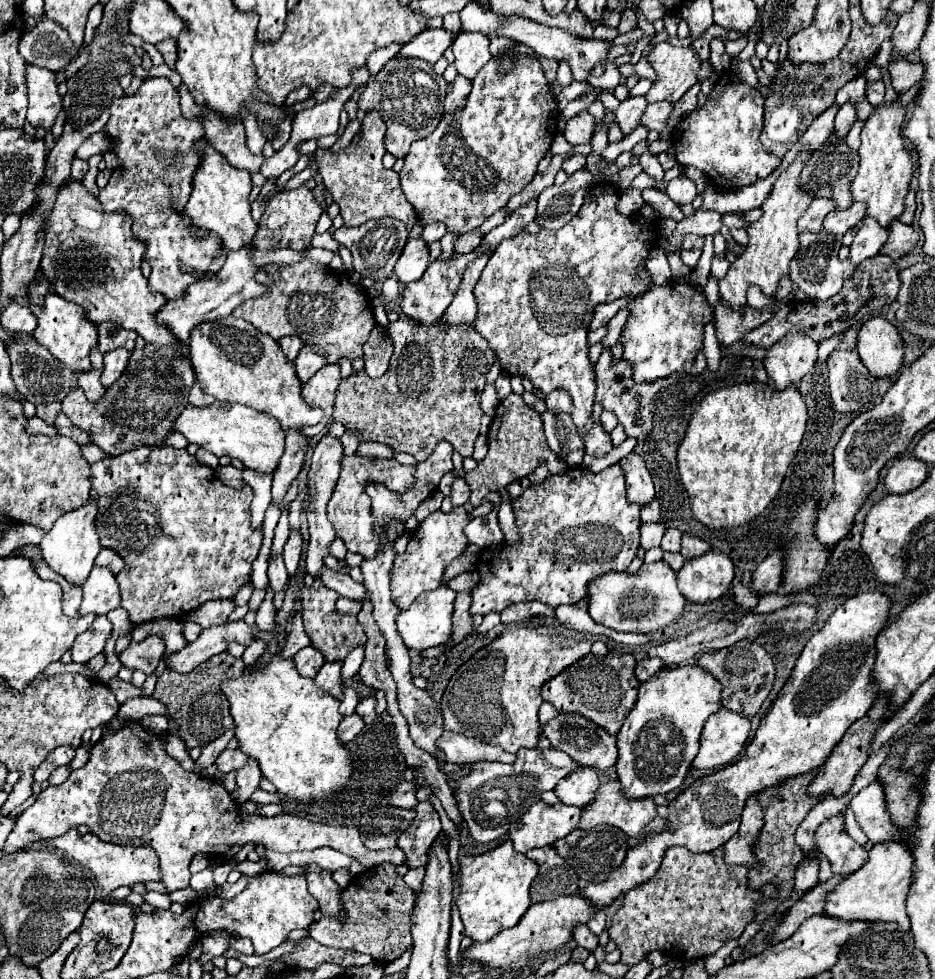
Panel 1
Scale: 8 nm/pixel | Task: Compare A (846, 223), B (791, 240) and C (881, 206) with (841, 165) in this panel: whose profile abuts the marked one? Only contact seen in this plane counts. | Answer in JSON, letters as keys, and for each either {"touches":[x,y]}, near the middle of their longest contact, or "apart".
{"A":{"touches":[846,207]},"B":{"touches":[800,177]},"C":{"touches":[854,177]}}

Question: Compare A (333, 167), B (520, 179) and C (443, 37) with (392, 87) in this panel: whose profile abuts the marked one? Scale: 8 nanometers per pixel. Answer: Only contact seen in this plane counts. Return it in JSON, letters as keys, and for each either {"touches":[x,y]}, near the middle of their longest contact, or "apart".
{"A":{"touches":[385,125]},"B":{"touches":[424,137]},"C":{"touches":[415,57]}}

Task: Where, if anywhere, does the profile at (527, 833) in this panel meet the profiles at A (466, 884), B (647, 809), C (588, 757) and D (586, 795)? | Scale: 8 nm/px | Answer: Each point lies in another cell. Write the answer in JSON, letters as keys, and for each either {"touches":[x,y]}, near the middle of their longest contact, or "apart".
{"A":{"touches":[515,849]},"B":{"touches":[579,818]},"C":"apart","D":{"touches":[570,805]}}

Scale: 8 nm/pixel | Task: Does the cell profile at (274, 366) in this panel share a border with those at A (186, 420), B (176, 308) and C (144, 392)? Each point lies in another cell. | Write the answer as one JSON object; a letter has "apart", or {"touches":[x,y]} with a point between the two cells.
{"A":{"touches":[253,409]},"B":{"touches":[206,321]},"C":{"touches":[192,368]}}

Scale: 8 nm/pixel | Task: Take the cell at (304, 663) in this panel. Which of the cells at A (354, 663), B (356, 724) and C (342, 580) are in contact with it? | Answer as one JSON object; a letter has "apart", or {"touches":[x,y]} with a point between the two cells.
{"A":"apart","B":"apart","C":"apart"}

